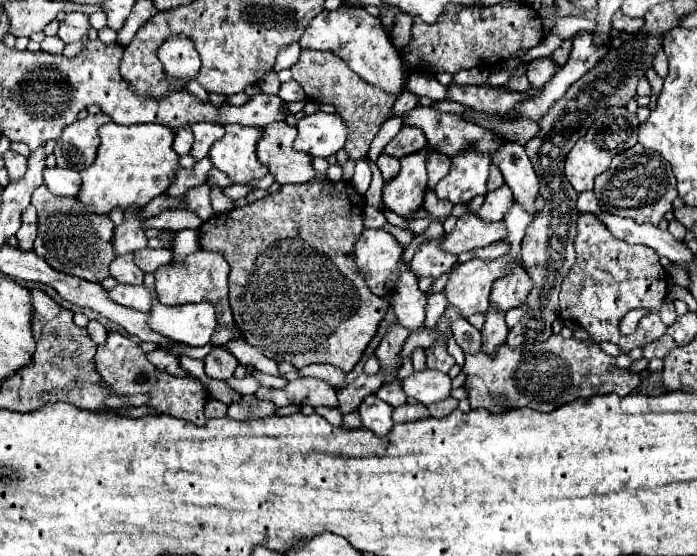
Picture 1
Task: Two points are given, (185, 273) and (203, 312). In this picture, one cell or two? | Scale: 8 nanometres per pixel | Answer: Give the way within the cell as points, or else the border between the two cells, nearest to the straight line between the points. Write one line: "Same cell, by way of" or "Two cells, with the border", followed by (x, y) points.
Two cells, with the border (156, 299), (165, 306), (182, 306), (183, 304), (192, 304), (204, 301), (210, 302), (211, 304), (213, 304), (216, 310), (218, 327)

